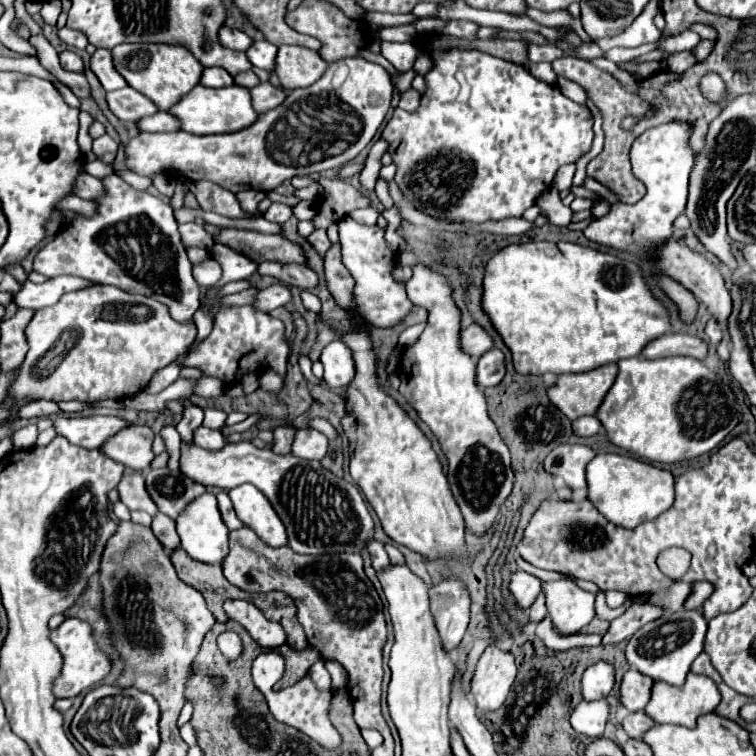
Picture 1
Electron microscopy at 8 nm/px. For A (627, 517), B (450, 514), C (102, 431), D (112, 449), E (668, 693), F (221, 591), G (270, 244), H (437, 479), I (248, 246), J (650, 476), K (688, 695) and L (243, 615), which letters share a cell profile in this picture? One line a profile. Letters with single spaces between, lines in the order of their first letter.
A J
B H
C
D
E K
F
G I
L

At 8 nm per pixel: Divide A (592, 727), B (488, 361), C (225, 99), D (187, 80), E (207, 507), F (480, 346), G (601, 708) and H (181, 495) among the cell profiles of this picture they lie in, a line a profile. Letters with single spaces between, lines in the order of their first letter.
A G
B
C
D
E
F
H

